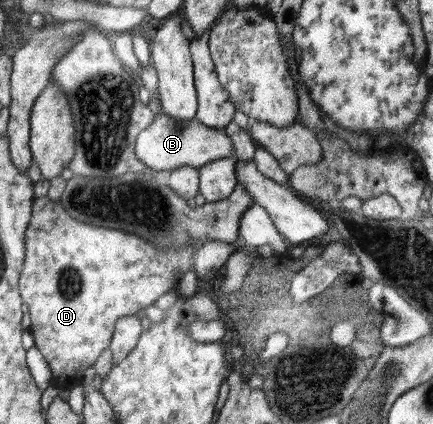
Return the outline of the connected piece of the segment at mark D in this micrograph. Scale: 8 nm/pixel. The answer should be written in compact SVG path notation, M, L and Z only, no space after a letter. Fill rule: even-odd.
M47 196L34 198L31 221L24 237L26 250L19 279L20 296L29 308L29 328L34 345L51 368L53 379L50 383L64 394L70 388L81 385L85 369L95 363L105 348L110 347L117 318L144 311L147 306L155 305L160 295L172 290L177 292L179 281L193 266L198 281L213 289L229 256L235 252L235 246L217 240L202 242L197 251L195 241L183 249L157 251L149 241L133 237L131 233L83 223L68 215L59 201L52 201Z

